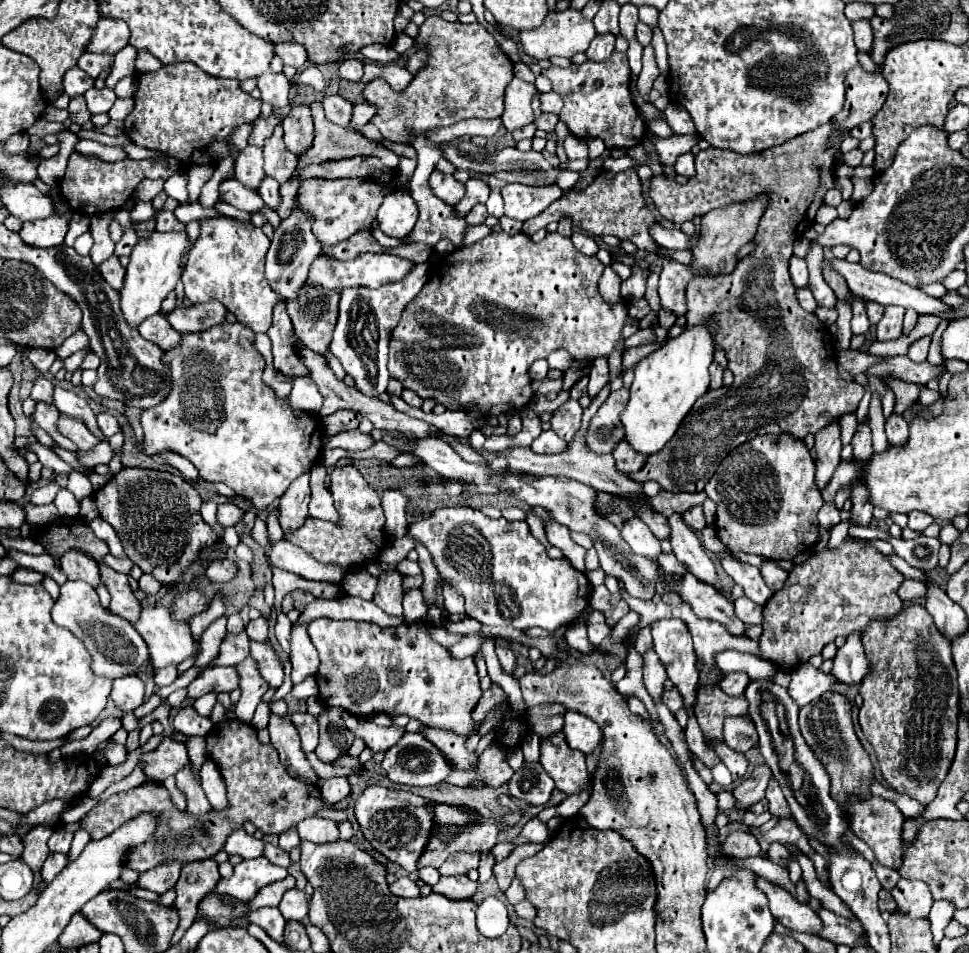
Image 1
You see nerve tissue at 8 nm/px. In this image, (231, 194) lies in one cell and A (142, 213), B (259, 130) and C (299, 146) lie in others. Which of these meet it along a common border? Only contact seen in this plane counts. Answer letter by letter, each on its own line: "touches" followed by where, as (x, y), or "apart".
A: apart
B: apart
C: apart

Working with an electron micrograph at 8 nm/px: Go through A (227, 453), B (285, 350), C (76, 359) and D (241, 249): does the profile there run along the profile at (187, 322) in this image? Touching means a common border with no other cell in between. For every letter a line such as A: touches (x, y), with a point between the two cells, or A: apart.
A: touches (204, 330)
B: apart
C: apart
D: touches (213, 300)

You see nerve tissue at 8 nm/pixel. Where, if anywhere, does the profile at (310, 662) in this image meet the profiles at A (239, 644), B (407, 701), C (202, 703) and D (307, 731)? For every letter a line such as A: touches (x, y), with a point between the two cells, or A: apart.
A: apart
B: touches (315, 649)
C: apart
D: apart

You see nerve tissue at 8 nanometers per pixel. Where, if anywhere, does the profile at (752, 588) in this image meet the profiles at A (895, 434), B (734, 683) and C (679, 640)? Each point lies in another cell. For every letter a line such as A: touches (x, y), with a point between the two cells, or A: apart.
A: apart
B: apart
C: apart

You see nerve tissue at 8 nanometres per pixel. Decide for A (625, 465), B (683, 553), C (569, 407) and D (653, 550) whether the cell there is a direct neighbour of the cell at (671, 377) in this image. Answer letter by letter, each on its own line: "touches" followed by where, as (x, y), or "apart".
A: touches (633, 447)
B: apart
C: apart
D: apart

